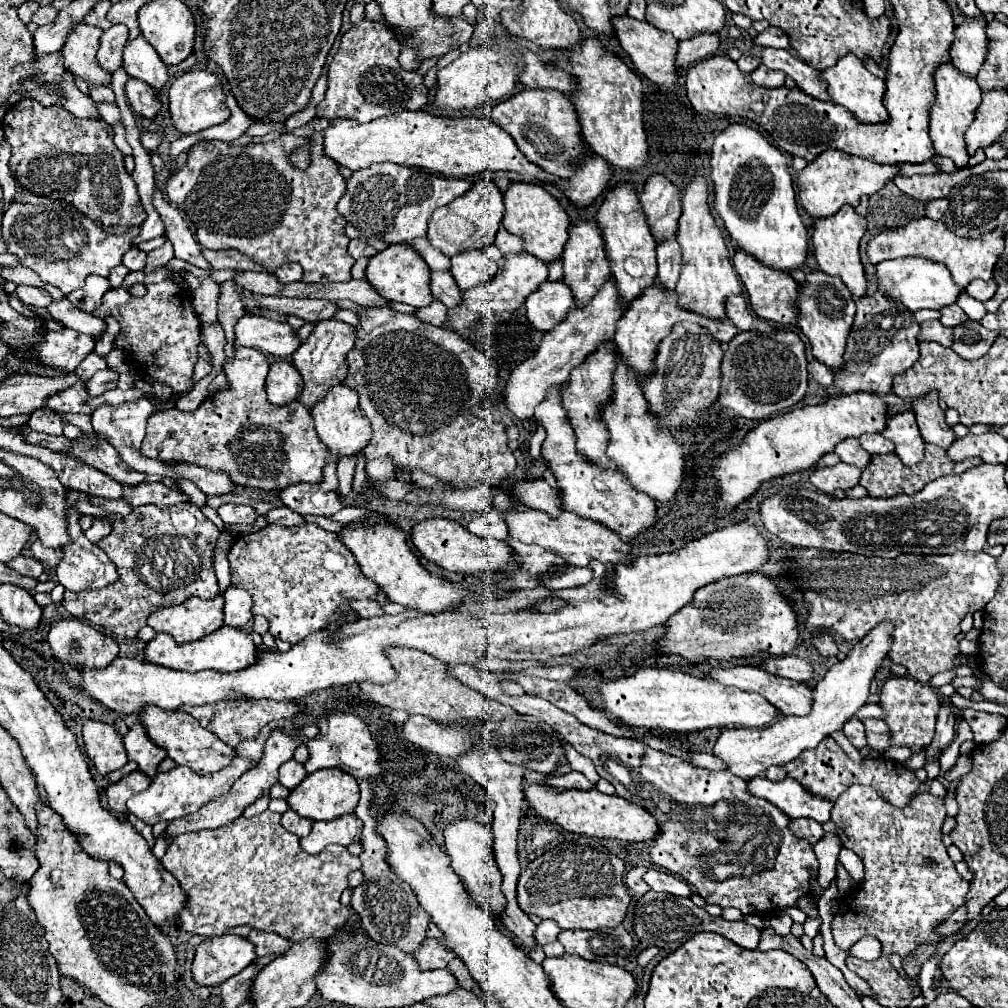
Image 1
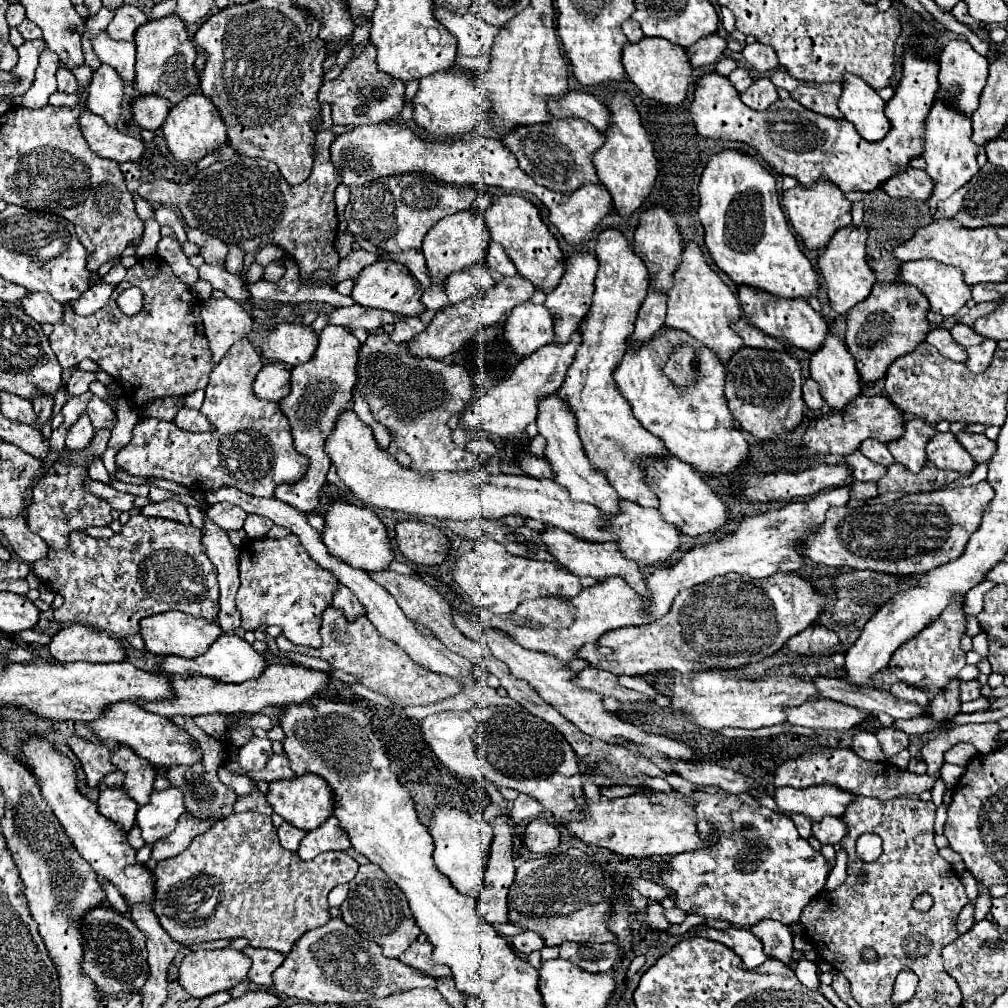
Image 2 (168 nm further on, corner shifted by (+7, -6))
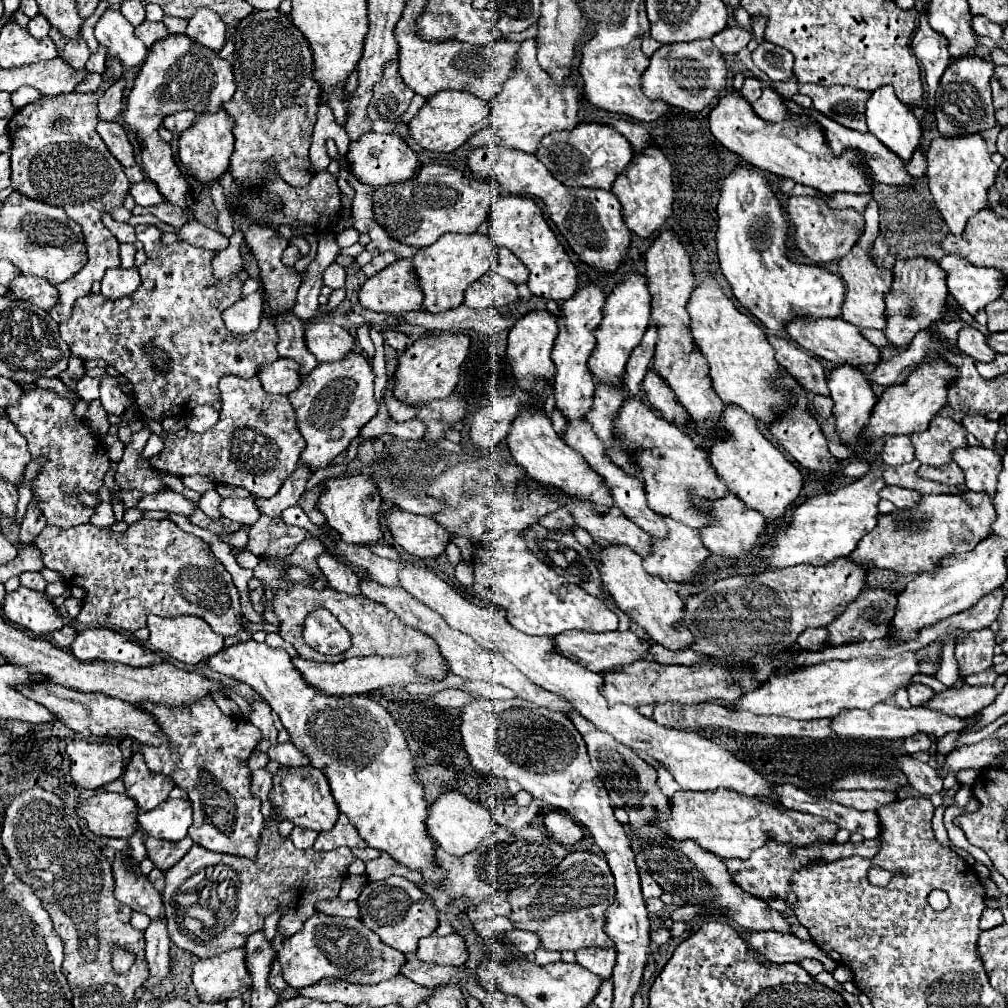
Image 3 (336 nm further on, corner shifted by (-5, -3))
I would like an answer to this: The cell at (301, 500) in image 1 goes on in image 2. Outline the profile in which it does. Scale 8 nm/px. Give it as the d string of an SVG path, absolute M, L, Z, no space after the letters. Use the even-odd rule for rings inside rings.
M327 325L319 333L319 345L317 345L313 357L307 363L301 363L301 365L291 369L291 393L279 403L281 411L285 413L285 417L291 423L291 433L293 433L293 439L295 439L295 449L309 457L309 469L307 469L305 477L299 483L295 483L295 485L277 485L275 497L279 501L285 501L287 505L295 507L303 515L313 513L317 509L317 505L319 505L319 491L325 485L325 475L327 475L327 471L331 467L331 461L329 461L329 457L323 451L323 441L329 435L329 429L333 427L333 421L337 419L337 413L341 409L349 407L349 399L353 397L353 385L357 381L355 377L357 377L357 349L359 347L361 347L361 343L357 341L357 337L351 335L345 327Z

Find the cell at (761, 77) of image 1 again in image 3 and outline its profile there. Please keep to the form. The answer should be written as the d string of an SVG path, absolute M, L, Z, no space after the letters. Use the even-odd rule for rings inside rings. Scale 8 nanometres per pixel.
M765 88L761 98L753 102L753 112L765 122L781 122L785 118L785 106L781 106L781 96L773 88Z

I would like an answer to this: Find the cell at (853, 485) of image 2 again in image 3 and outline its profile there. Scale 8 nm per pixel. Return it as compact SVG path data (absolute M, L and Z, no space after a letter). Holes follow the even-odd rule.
M885 486L885 490L881 490L881 498L893 502L899 510L915 508L921 502L921 494L917 494L913 490L897 488L897 486Z

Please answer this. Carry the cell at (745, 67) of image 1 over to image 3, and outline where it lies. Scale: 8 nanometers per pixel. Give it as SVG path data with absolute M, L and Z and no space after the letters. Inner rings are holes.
M747 78L743 88L741 88L741 96L751 104L761 96L761 82L757 78Z

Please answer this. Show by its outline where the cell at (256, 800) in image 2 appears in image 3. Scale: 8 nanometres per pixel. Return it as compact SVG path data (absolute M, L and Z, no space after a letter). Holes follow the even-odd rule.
M259 768L259 770L255 770L255 772L253 772L251 792L253 792L261 802L269 800L269 790L271 790L271 786L273 786L271 778L273 778L273 776L269 774L269 770L267 770L267 768Z

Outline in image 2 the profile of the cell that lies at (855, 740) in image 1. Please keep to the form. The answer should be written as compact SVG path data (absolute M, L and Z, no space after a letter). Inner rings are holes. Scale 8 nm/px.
M859 731L853 741L851 741L851 751L855 751L859 757L867 759L867 761L885 761L883 753L881 753L881 745L877 743L873 733L867 731Z

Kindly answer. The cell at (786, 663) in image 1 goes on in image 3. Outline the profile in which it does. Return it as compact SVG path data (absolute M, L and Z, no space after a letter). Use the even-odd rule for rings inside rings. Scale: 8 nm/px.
M961 682L953 688L947 688L945 692L937 694L933 702L927 706L933 710L945 710L947 714L973 714L977 710L983 710L997 698L997 692L989 684L979 684L979 686L969 686L967 682Z

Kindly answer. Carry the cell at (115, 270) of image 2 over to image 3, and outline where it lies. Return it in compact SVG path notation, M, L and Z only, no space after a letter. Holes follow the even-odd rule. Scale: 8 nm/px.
M121 244L119 246L119 256L121 256L121 268L133 268L133 258L135 258L135 246L133 244Z

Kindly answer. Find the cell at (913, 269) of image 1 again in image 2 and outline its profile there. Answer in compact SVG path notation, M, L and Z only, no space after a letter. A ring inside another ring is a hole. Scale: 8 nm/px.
M935 261L901 263L895 279L917 287L927 297L929 311L941 317L955 315L971 299L969 285L961 281L961 271Z

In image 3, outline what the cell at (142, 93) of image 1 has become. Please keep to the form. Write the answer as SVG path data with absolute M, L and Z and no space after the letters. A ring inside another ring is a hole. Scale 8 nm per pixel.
M185 110L185 112L177 112L177 114L171 114L171 116L167 116L165 118L165 122L163 122L163 126L169 130L169 132L173 132L173 134L183 134L185 130L189 130L189 126L193 126L193 122L195 122L195 112L191 112L191 110Z

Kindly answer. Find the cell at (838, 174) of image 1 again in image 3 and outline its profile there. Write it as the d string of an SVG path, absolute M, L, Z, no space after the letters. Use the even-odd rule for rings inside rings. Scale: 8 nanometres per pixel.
M795 196L787 202L787 216L793 224L793 244L797 250L813 260L815 264L827 264L843 258L853 244L859 240L865 220L855 210L831 210L821 198L815 196Z

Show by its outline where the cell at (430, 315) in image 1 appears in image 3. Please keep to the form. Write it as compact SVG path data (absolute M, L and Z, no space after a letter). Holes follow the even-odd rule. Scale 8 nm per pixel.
M389 330L389 332L383 334L383 338L395 350L405 350L409 346L409 336L403 334L403 332L399 332L399 330Z

